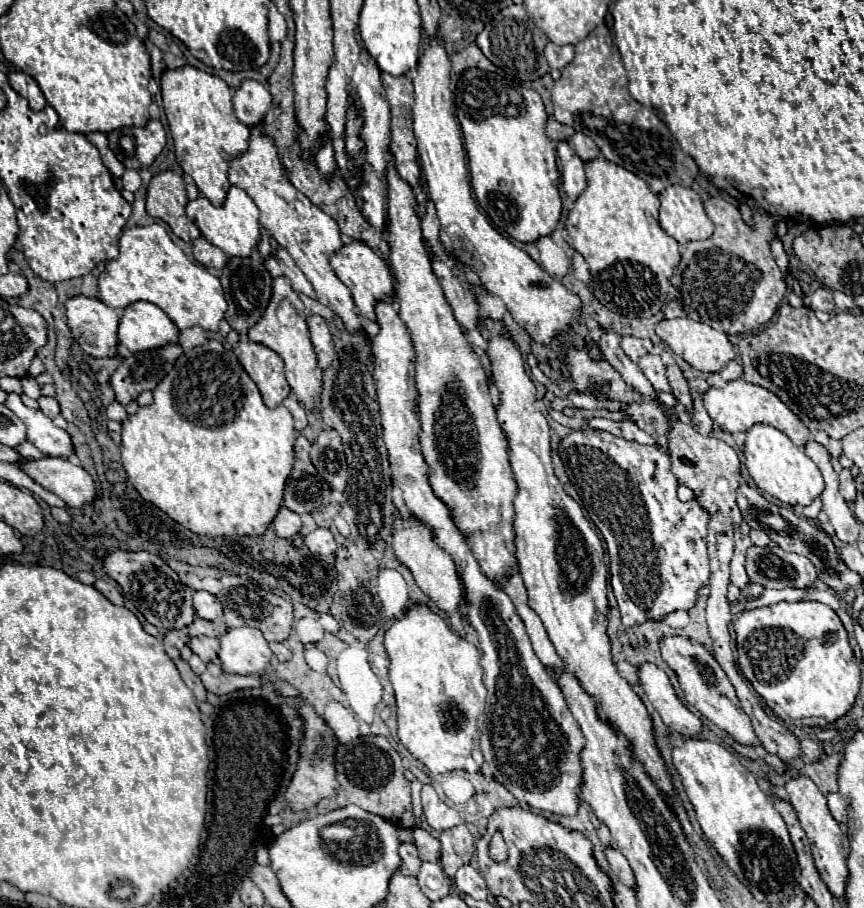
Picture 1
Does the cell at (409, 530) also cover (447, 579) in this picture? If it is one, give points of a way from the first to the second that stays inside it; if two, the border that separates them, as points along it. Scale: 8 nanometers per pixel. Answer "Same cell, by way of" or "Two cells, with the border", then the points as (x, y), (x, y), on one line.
Same cell, by way of (423, 559)

